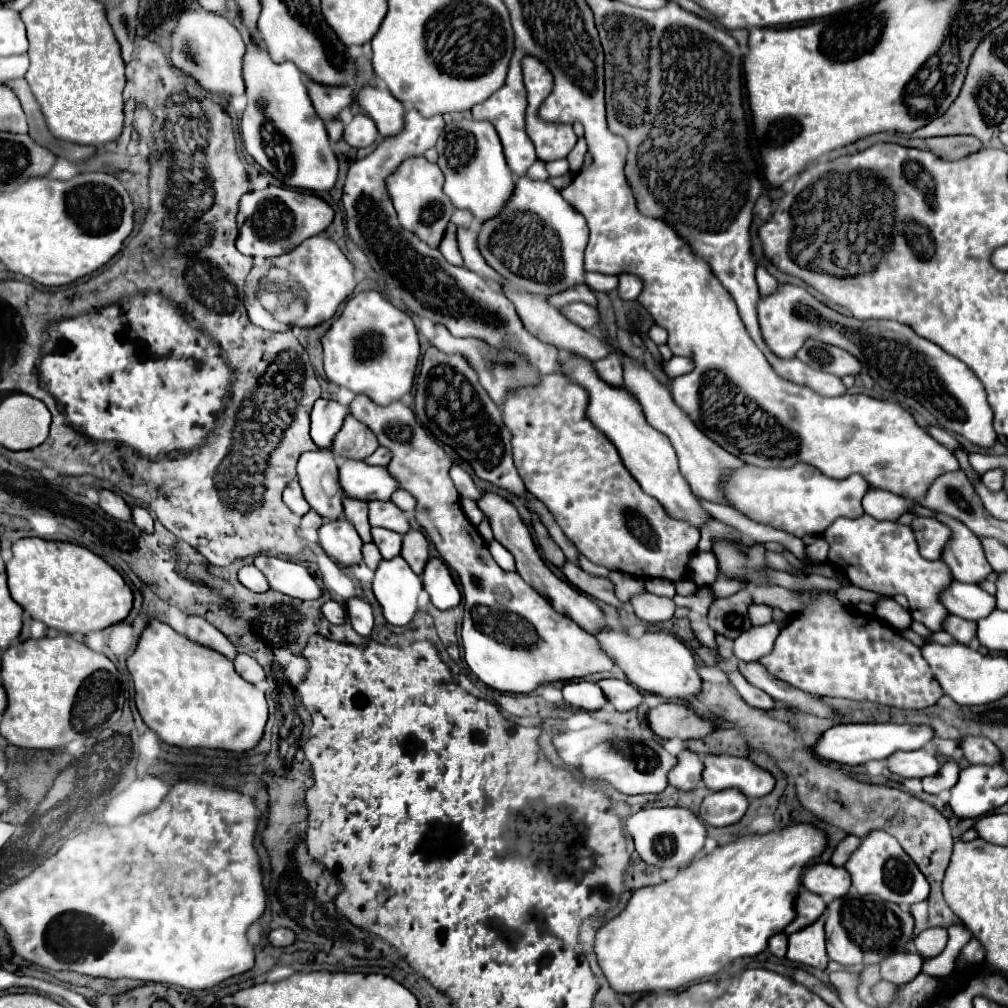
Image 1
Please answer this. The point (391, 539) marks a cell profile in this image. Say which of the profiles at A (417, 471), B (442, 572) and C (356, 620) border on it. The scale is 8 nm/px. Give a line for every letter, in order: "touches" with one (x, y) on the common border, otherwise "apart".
A: apart
B: apart
C: apart

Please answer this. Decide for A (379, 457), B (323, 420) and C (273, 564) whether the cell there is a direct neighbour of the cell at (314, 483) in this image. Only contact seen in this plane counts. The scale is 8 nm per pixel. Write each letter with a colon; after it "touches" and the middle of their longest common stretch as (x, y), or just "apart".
A: apart
B: touches (324, 449)
C: apart

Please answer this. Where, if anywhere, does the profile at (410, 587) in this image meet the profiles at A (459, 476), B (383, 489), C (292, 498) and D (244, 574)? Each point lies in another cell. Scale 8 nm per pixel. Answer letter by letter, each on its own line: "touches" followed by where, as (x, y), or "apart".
A: apart
B: apart
C: apart
D: apart

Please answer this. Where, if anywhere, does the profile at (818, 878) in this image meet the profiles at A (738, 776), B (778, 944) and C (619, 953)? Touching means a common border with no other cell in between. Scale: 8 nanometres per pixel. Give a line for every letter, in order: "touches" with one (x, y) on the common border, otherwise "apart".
A: apart
B: apart
C: touches (803, 872)

